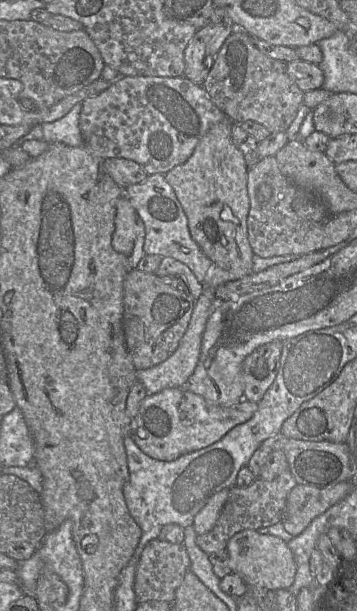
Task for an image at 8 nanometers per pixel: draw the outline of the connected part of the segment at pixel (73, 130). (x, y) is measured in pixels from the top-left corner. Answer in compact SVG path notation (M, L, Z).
M82 103L75 104L63 117L53 122L45 122L31 127L21 140L44 140L49 144L63 143L72 147L83 146L79 129L79 117Z

